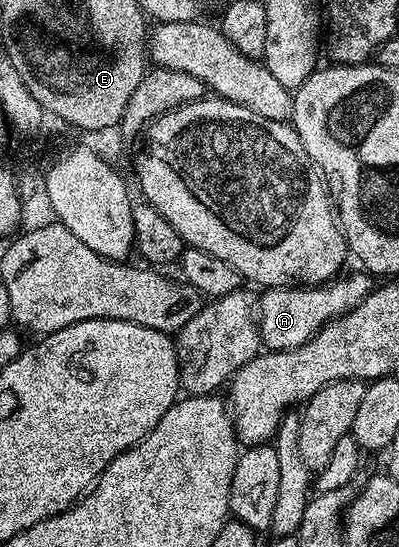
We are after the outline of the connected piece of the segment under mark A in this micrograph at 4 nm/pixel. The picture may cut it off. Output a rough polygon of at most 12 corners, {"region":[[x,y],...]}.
{"region":[[366,271],[263,288],[262,347],[293,350],[373,291]]}

